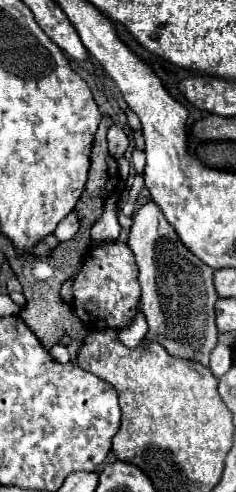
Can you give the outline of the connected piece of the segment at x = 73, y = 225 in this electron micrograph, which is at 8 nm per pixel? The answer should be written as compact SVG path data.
M72 210L72 214L68 214L68 216L58 224L58 228L54 230L54 236L56 236L60 242L64 242L64 240L70 240L76 232L78 232L78 216L76 216L76 212Z

